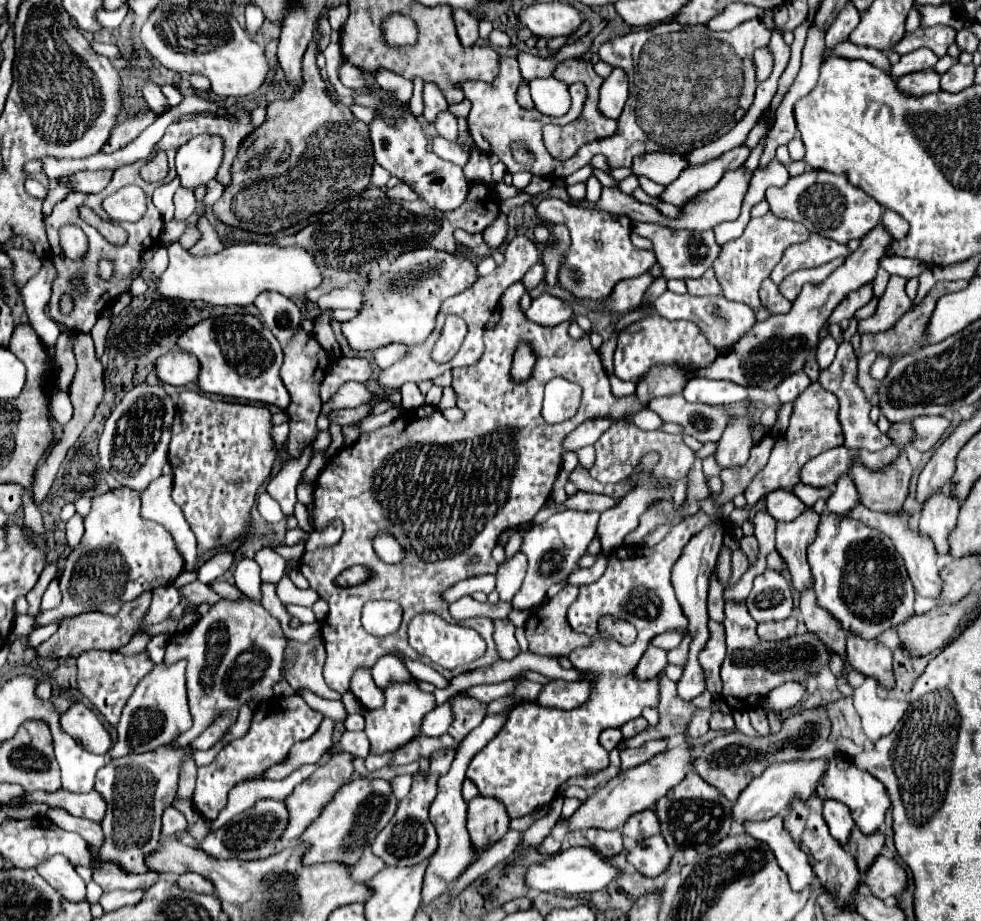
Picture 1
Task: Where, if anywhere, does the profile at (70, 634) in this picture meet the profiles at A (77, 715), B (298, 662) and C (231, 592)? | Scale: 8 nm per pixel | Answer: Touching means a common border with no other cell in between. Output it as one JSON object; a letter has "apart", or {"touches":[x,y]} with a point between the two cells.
{"A":"apart","B":"apart","C":"apart"}

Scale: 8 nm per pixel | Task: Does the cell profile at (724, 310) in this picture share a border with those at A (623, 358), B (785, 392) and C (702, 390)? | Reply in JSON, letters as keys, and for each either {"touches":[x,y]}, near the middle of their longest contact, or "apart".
{"A":{"touches":[691,322]},"B":"apart","C":"apart"}

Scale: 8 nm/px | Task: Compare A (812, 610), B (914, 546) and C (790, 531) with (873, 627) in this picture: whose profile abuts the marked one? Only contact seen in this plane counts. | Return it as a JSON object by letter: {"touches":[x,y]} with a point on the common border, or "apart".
{"A":{"touches":[827,610]},"B":{"touches":[889,538]},"C":{"touches":[809,545]}}

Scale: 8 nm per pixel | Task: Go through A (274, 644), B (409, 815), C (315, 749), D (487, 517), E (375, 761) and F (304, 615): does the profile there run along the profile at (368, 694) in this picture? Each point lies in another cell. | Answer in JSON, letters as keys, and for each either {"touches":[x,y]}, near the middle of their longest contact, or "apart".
{"A":"apart","B":"apart","C":"apart","D":{"touches":[354,672]},"E":"apart","F":"apart"}

